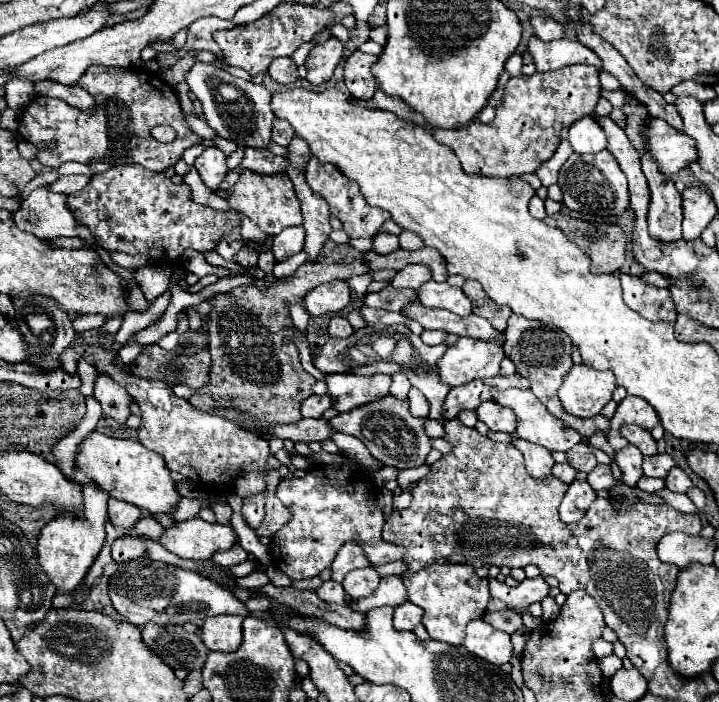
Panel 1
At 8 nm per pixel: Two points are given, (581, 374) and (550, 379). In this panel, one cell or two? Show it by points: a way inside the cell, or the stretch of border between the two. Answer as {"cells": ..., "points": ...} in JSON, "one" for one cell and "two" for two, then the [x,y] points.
{"cells":"two","points":[[574,365],[565,374],[561,387],[558,387],[557,390],[558,401],[561,401],[562,409],[566,413],[582,419],[600,415]]}

